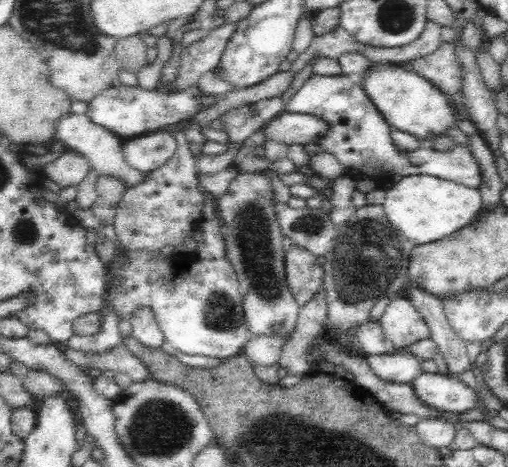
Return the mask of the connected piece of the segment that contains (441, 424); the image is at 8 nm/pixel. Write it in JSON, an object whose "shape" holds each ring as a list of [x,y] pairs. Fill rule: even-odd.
{"shape":[[[439,416],[421,418],[414,427],[427,447],[431,446],[437,449],[449,447],[458,428],[456,423]]]}

